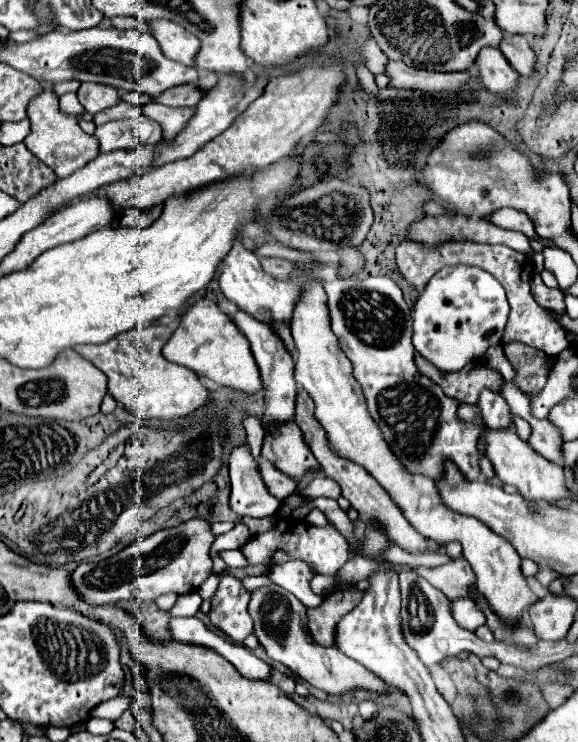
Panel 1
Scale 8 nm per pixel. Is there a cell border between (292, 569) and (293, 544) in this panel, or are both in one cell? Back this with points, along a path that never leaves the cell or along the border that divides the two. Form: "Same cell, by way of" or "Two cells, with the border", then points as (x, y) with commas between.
Two cells, with the border (269, 565), (280, 564), (286, 562), (287, 560), (299, 559), (304, 560), (309, 564), (312, 564), (312, 567), (315, 569), (316, 574)

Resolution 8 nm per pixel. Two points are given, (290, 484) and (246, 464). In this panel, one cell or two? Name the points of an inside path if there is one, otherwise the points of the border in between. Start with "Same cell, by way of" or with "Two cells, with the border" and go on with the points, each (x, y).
Two cells, with the border (258, 459), (261, 476), (269, 492), (283, 500)

